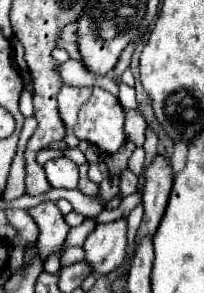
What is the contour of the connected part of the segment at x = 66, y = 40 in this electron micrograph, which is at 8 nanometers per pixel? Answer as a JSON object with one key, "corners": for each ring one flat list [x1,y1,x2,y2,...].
{"corners":[[65,26,57,38,57,46,65,48,69,52,69,56,73,60,79,60,79,52,77,52,77,34,73,26]]}

